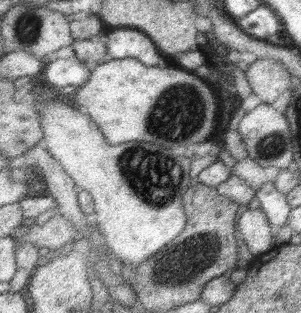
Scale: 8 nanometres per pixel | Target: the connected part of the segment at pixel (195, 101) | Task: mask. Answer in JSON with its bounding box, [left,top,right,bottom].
[71,59,217,151]

